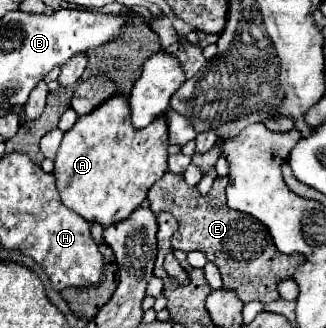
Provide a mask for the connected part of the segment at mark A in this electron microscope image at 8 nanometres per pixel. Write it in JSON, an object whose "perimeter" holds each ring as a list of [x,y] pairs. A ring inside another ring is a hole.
{"perimeter":[[[114,96],[112,100],[106,100],[96,112],[90,112],[88,116],[80,116],[72,130],[68,130],[62,138],[62,144],[58,148],[56,160],[54,160],[54,176],[56,176],[56,188],[60,192],[60,200],[66,208],[74,210],[76,214],[84,216],[88,222],[98,222],[100,226],[110,226],[116,222],[122,222],[128,218],[144,200],[148,190],[156,180],[164,176],[166,158],[168,158],[168,128],[164,128],[164,120],[154,120],[144,130],[136,130],[130,124],[130,106],[124,96]]]}

